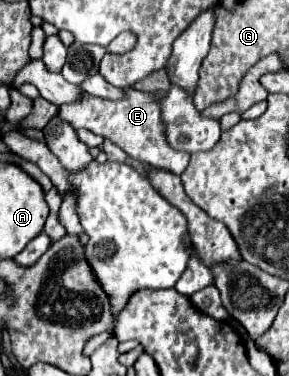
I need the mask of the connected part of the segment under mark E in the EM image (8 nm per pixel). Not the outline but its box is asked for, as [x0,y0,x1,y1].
[59,87,189,175]

